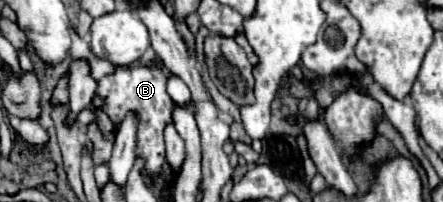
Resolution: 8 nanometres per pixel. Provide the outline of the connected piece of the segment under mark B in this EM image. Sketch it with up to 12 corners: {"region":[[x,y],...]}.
{"region":[[118,66],[96,96],[114,126],[138,116],[142,176],[160,186],[164,128],[174,124],[166,74]]}

